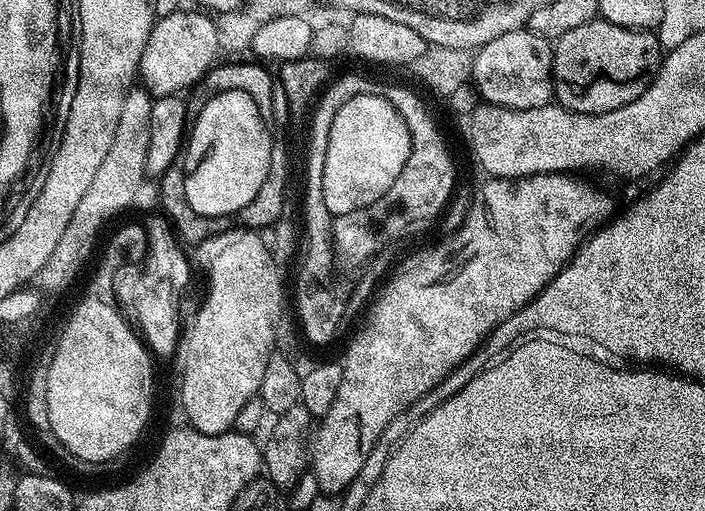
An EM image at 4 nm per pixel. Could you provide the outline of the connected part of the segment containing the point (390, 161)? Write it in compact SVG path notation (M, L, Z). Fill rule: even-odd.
M368 91L351 98L350 102L342 106L342 110L338 110L338 114L334 114L334 126L330 126L330 142L324 155L322 174L322 198L326 202L326 210L337 218L378 202L390 190L410 154L411 136L408 122L394 105L387 101L384 94L374 96Z

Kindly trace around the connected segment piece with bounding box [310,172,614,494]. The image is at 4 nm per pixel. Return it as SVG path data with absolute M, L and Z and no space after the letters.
M547 172L546 174L538 174L537 176L517 176L515 178L488 178L485 179L485 184L481 186L480 189L476 192L476 197L472 200L472 205L468 208L468 217L464 220L464 225L461 226L460 229L457 230L456 233L453 234L452 237L449 238L445 244L440 244L437 248L432 248L429 250L428 253L425 254L424 257L421 258L417 264L412 264L409 268L404 268L401 270L400 273L397 274L396 277L393 278L392 281L389 282L388 285L385 286L384 289L380 292L380 297L373 299L371 301L372 304L372 313L368 316L368 325L365 326L364 329L361 330L360 333L357 334L356 337L353 338L352 341L348 344L348 357L342 360L344 366L344 373L342 374L342 386L338 386L338 394L334 398L334 402L330 406L330 410L326 413L326 415L319 417L318 423L315 425L314 428L314 435L311 437L310 440L310 476L313 476L316 479L316 484L321 493L324 494L343 494L348 491L348 487L350 486L350 482L354 482L356 480L356 475L358 474L358 470L362 470L362 468L369 463L370 458L368 455L371 454L372 451L376 448L376 443L380 440L380 435L383 434L384 431L387 430L388 427L391 426L392 420L396 420L399 418L400 415L403 414L404 411L407 410L411 404L416 404L419 402L420 399L423 398L427 392L432 392L435 390L436 387L439 386L440 383L443 382L444 379L447 378L448 375L451 374L452 371L455 370L456 367L459 366L463 360L468 360L472 356L472 351L475 350L476 347L479 346L480 343L483 342L484 339L487 338L488 335L491 334L493 331L494 333L499 329L500 323L503 320L511 320L517 314L515 312L523 313L525 309L527 309L528 305L531 303L532 300L536 299L537 294L543 290L551 280L553 280L556 275L562 271L566 267L566 265L571 262L572 257L575 256L576 251L580 248L580 245L584 243L585 240L588 239L594 232L603 228L606 224L609 223L613 219L614 213L612 213L612 200L610 197L607 196L606 193L603 192L600 188L595 188L592 184L587 184L586 181L580 180L584 178L577 178L575 175L572 174L561 174L558 172Z

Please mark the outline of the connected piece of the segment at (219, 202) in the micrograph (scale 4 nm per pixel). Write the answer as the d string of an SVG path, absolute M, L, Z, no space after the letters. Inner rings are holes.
M226 90L206 102L202 114L198 114L187 133L186 151L182 156L186 201L198 215L235 217L258 193L269 169L272 144L269 125L264 123L266 117L258 114L258 106L254 106L253 100L242 94L242 90Z

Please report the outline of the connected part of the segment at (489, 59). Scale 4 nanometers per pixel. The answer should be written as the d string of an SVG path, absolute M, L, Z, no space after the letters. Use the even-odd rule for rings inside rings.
M527 27L514 30L510 34L502 34L502 38L494 38L494 42L486 42L480 48L475 49L473 56L476 57L472 60L470 80L479 93L479 99L510 110L534 110L553 103L552 50L553 45L550 41L528 31Z

